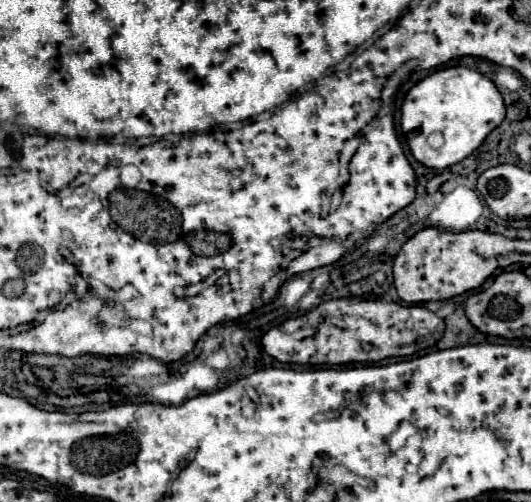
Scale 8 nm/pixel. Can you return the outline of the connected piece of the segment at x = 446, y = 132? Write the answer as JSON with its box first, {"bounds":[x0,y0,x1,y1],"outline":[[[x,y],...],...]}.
{"bounds":[401,66,505,168],"outline":[[[451,66],[433,72],[413,86],[401,114],[401,128],[413,156],[429,168],[449,168],[477,150],[487,134],[503,122],[505,102],[489,78],[465,66]]]}

